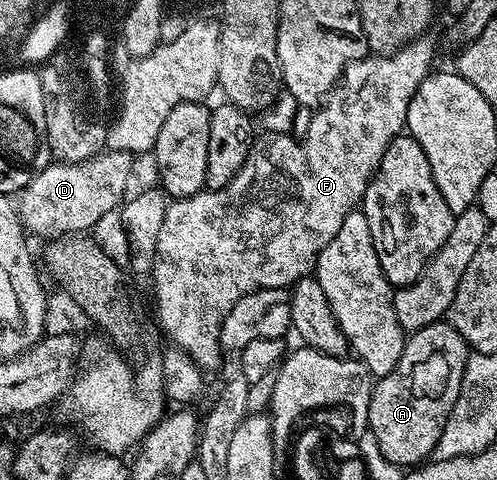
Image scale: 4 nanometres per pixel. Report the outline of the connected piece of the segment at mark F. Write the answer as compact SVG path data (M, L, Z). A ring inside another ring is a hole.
M429 35L416 37L414 41L409 41L401 49L396 49L388 55L367 55L361 61L351 63L345 68L345 74L341 76L340 82L331 90L329 96L325 98L323 104L316 110L317 113L309 121L309 153L288 133L268 133L258 136L254 140L251 151L235 179L222 189L205 189L200 193L190 197L178 197L170 200L166 207L166 214L163 215L163 225L159 230L158 246L155 247L155 259L152 272L151 288L153 287L153 305L157 308L157 321L161 324L161 329L170 337L169 341L174 346L183 350L190 359L202 370L213 369L221 361L223 350L221 347L221 324L223 319L239 303L243 295L253 293L257 289L285 289L291 287L300 277L308 277L314 272L317 264L317 257L339 235L339 227L343 227L343 219L347 219L349 212L364 198L365 188L369 186L369 181L373 177L373 172L379 167L383 159L383 151L396 137L402 136L406 128L405 120L407 111L411 107L411 99L425 78L429 76L433 65L433 41Z

